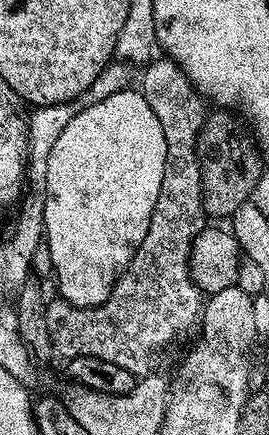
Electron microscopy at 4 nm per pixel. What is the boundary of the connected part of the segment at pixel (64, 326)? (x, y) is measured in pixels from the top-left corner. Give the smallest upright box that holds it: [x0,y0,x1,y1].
[47,59,209,379]

